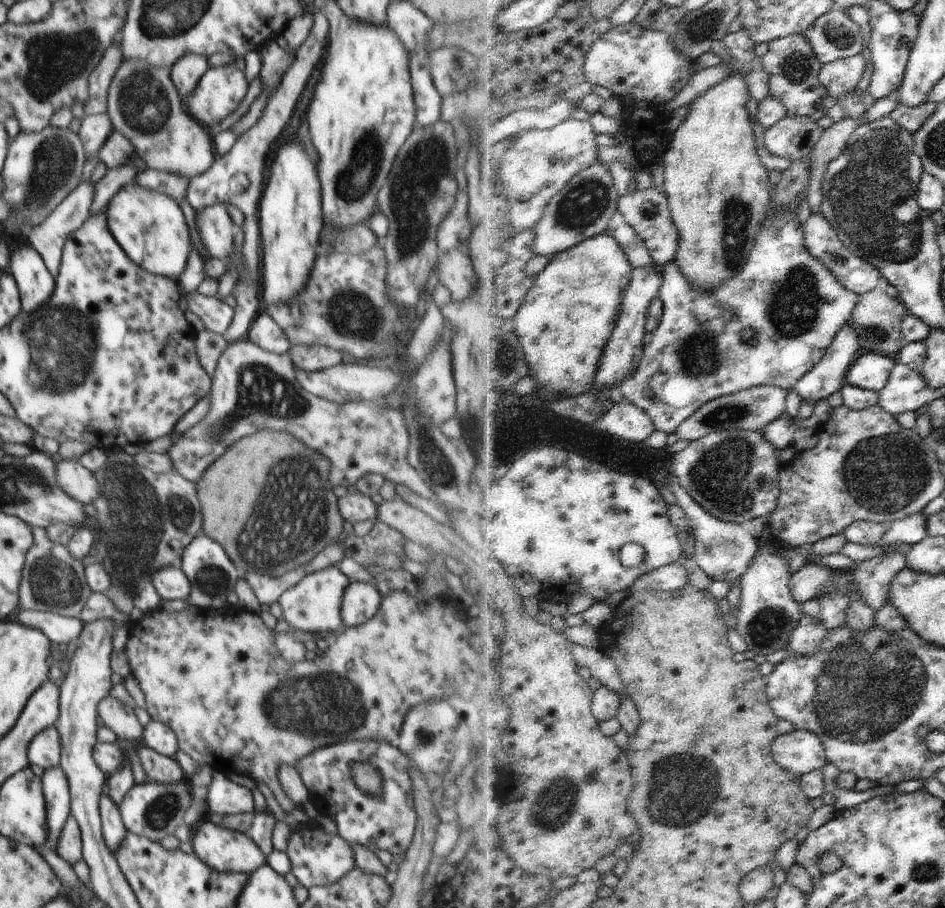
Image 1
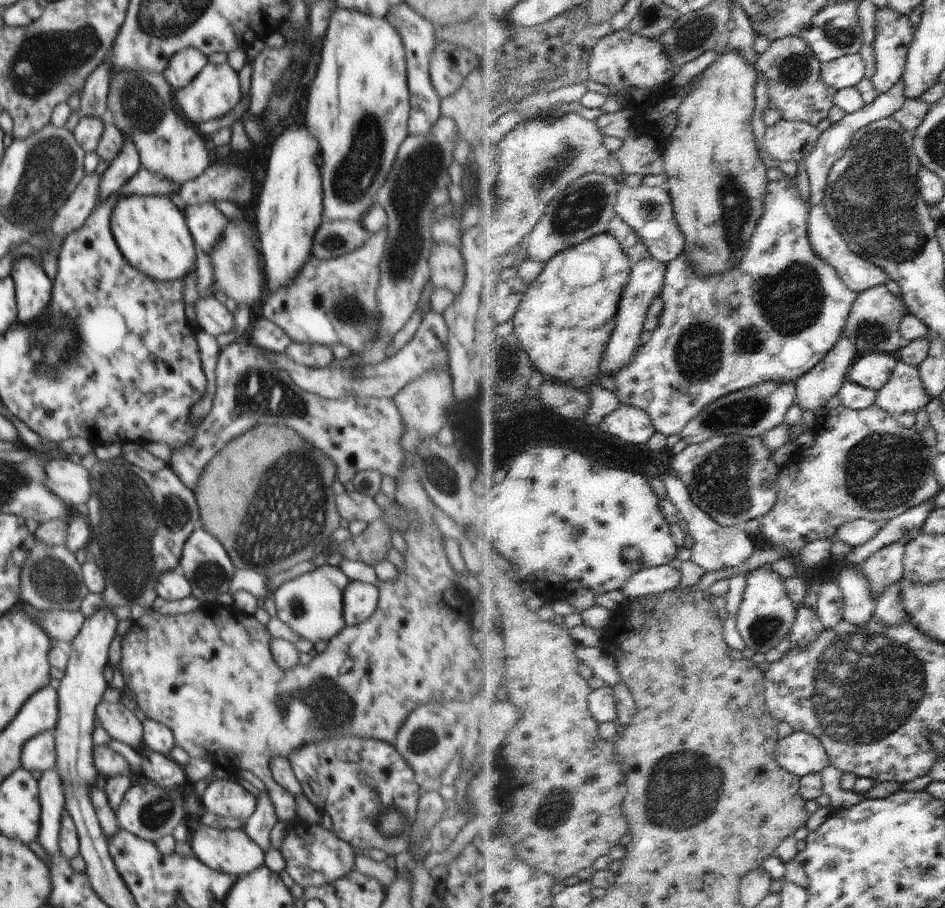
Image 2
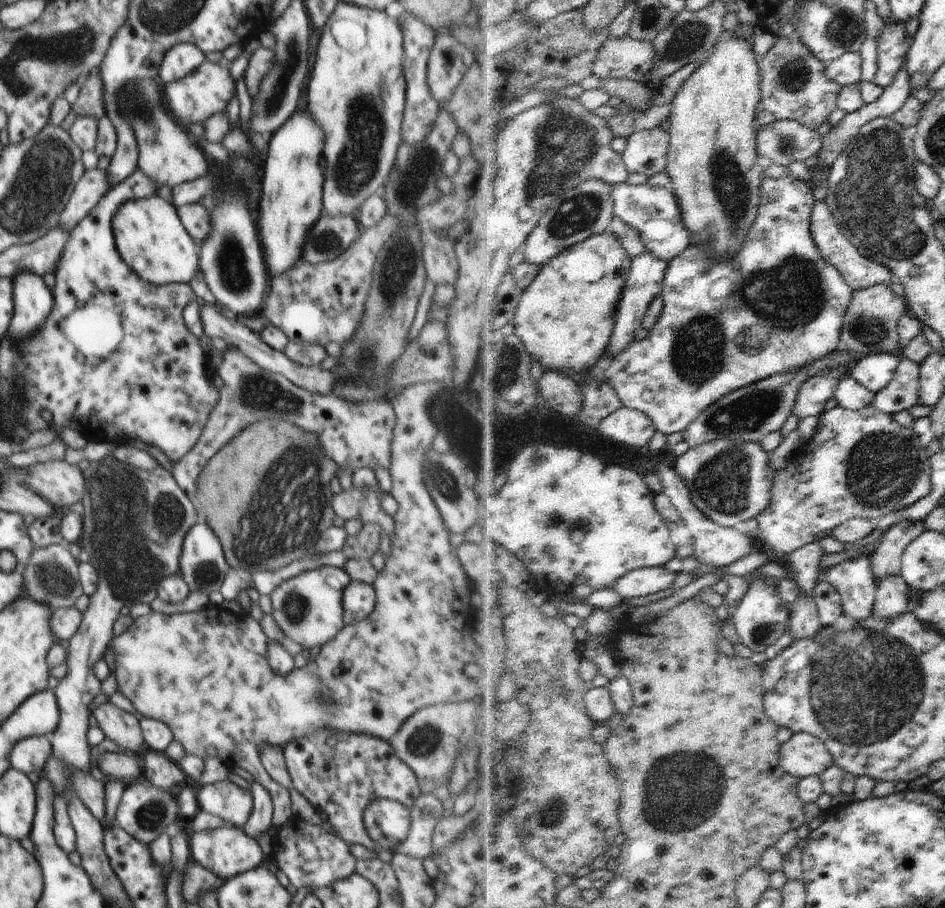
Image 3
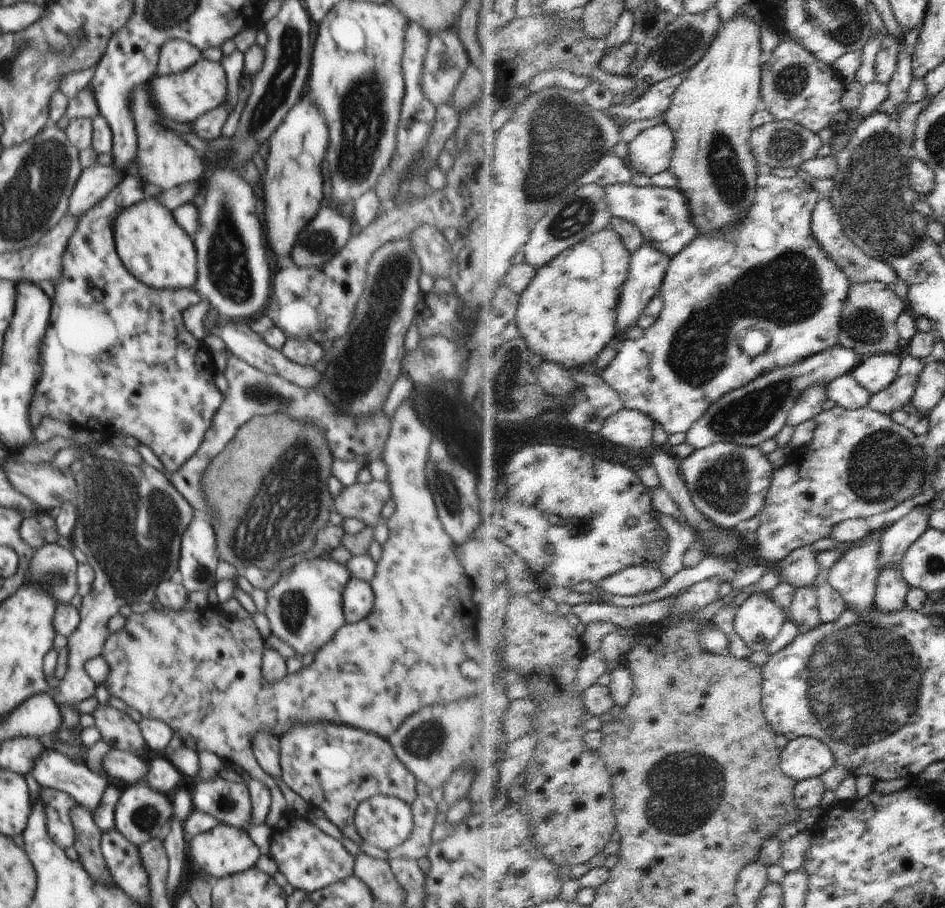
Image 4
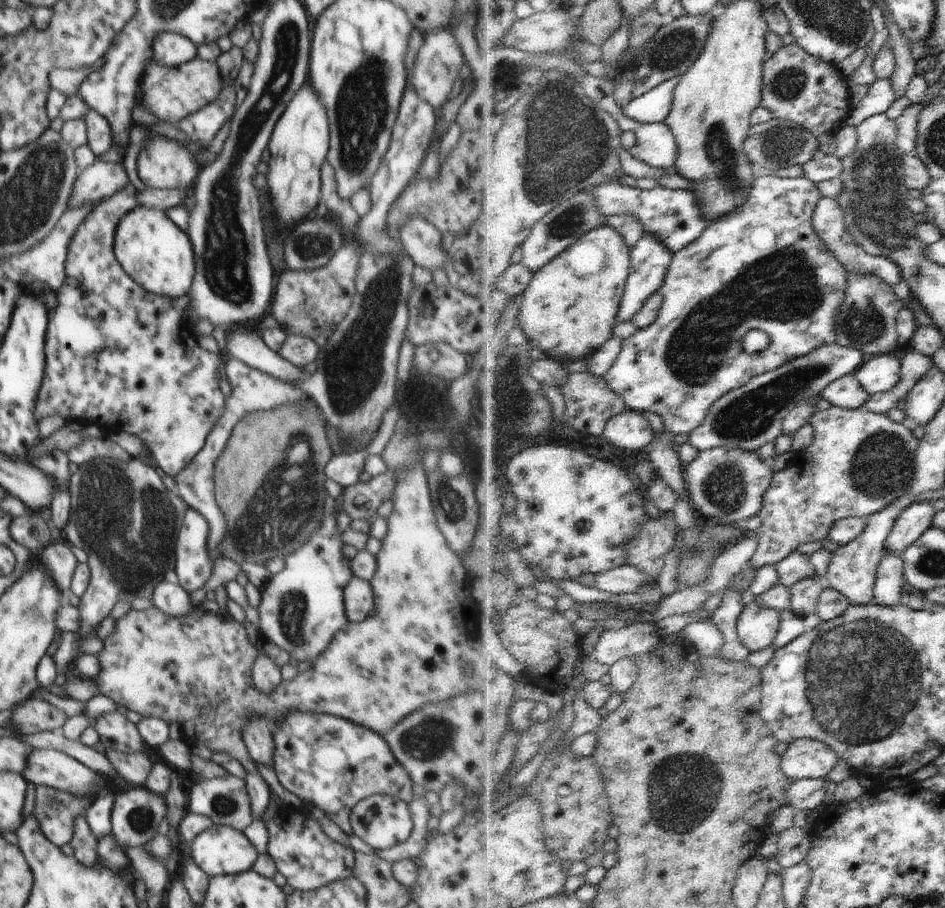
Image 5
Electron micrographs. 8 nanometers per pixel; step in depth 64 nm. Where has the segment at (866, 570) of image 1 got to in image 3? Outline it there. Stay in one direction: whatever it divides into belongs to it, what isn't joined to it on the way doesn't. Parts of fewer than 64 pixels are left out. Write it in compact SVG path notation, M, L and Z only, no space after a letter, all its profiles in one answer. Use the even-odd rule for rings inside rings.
M910 520L896 524L885 536L882 546L871 556L875 577L880 583L889 576L903 574L903 556L906 549L926 532L926 523Z

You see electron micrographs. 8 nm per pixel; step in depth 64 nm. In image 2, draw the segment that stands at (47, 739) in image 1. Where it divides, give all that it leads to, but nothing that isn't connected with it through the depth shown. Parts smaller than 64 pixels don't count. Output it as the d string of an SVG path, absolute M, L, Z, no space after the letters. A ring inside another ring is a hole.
M54 731L44 732L30 738L20 752L20 768L32 772L53 770L56 767Z

